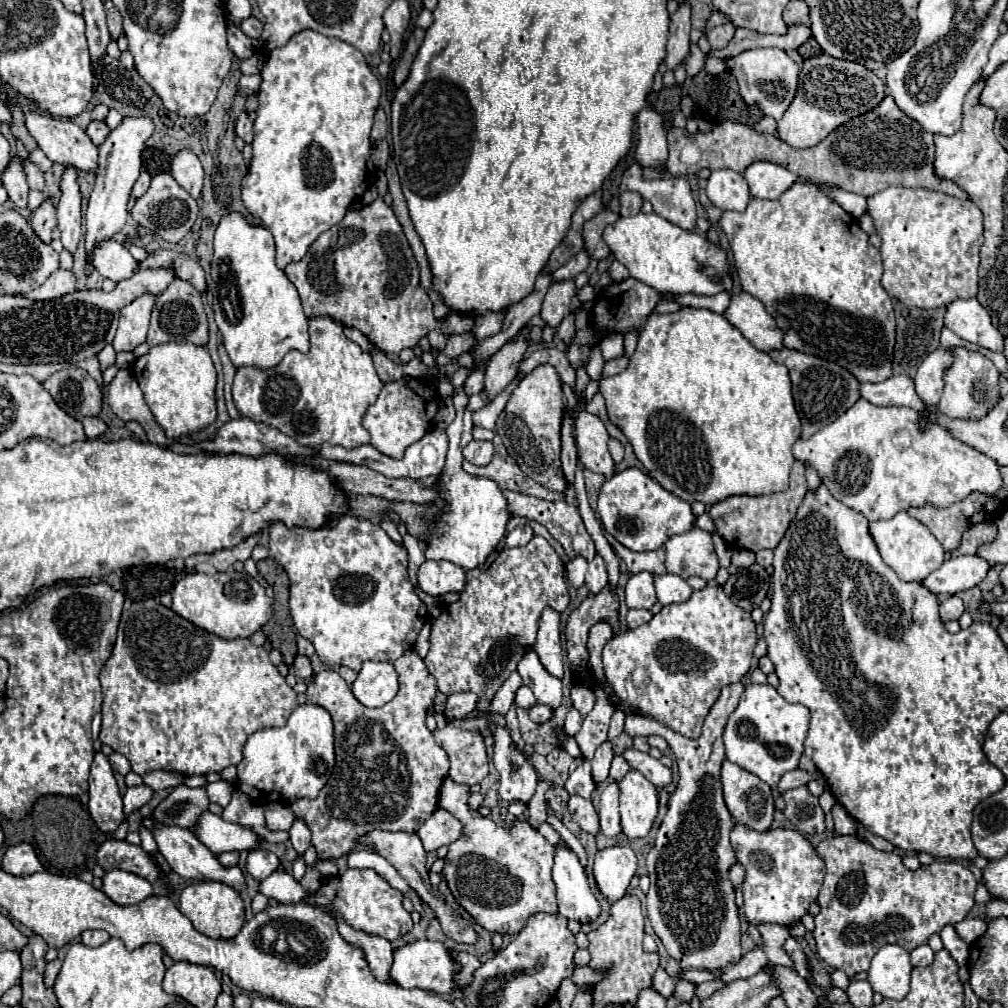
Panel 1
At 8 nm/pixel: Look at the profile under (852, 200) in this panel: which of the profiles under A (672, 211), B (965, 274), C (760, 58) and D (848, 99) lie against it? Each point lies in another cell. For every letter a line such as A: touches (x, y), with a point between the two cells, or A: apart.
A: apart
B: touches (866, 204)
C: apart
D: apart

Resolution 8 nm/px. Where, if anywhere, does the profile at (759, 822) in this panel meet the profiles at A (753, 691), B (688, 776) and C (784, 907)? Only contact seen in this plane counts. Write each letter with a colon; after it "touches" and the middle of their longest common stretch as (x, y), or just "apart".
A: touches (754, 774)
B: touches (723, 794)
C: touches (751, 828)

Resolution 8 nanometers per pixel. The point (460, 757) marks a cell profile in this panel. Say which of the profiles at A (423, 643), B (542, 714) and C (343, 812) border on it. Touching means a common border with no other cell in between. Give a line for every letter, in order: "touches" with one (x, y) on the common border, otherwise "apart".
A: apart
B: apart
C: touches (444, 750)

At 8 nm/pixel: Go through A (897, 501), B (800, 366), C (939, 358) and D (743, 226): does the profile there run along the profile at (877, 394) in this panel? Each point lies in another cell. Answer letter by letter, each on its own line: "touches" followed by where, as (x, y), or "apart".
A: touches (891, 405)
B: touches (859, 390)
C: touches (919, 395)
D: touches (878, 381)

